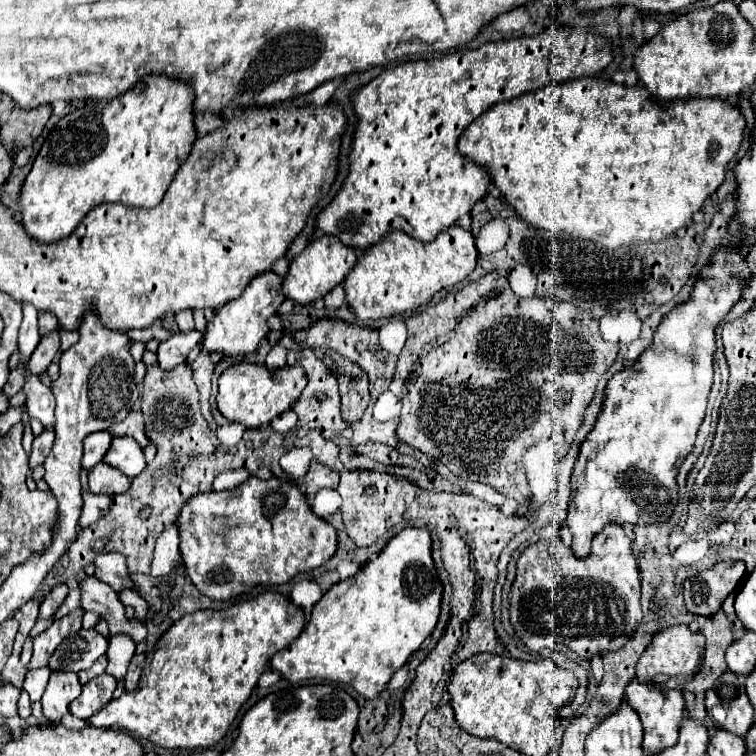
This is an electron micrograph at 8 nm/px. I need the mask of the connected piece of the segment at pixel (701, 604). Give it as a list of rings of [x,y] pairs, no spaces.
[[[719,561],[711,569],[685,579],[683,595],[685,605],[695,615],[713,615],[725,597],[745,577],[743,561]]]

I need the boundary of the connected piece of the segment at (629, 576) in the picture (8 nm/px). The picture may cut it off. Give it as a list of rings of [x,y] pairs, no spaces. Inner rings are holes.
[[[605,525],[595,537],[591,555],[579,559],[559,537],[529,545],[519,561],[509,593],[509,615],[517,637],[531,649],[543,651],[565,645],[581,659],[615,651],[635,633],[641,621],[641,581],[631,555],[631,539],[621,525]]]

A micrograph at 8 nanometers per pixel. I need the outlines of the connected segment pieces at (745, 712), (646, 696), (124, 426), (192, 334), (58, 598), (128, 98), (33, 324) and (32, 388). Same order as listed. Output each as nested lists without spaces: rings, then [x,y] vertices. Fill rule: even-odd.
[[[725,671],[715,681],[715,685],[707,691],[705,705],[707,705],[707,711],[713,705],[721,705],[727,711],[727,719],[725,719],[723,729],[733,735],[745,737],[749,727],[755,723],[755,711],[753,711],[751,701],[747,699],[743,675]]]
[[[633,679],[625,689],[625,701],[639,713],[643,723],[643,749],[657,755],[667,747],[673,747],[679,737],[679,727],[685,717],[685,701],[681,689],[645,689],[637,679]]]
[[[131,411],[131,413],[125,417],[125,421],[117,423],[117,425],[111,425],[109,431],[111,431],[115,437],[119,437],[119,435],[131,435],[131,437],[133,437],[139,445],[143,445],[143,447],[151,445],[151,439],[149,439],[147,433],[145,433],[145,421],[143,421],[143,413],[141,413],[141,411]]]
[[[189,331],[189,333],[177,333],[167,341],[159,343],[159,349],[157,349],[159,365],[163,369],[173,369],[175,365],[183,363],[189,351],[199,343],[199,339],[201,339],[199,331]]]
[[[63,583],[63,585],[57,585],[45,599],[43,599],[43,603],[41,603],[41,607],[39,607],[39,619],[49,619],[49,617],[53,617],[55,613],[57,613],[57,609],[63,605],[63,601],[65,601],[65,597],[67,597],[67,585]]]
[[[147,77],[145,85],[137,85],[137,89],[129,89],[129,93],[123,93],[121,97],[115,97],[113,101],[87,101],[83,109],[75,109],[73,113],[65,115],[47,135],[47,139],[43,141],[43,147],[21,187],[19,193],[19,209],[21,209],[21,225],[27,231],[27,235],[35,241],[41,243],[53,243],[59,241],[63,237],[69,237],[75,227],[81,223],[81,219],[87,215],[87,211],[91,211],[93,207],[101,205],[101,203],[121,203],[125,207],[131,209],[153,209],[155,205],[161,203],[169,183],[175,177],[175,171],[181,167],[181,163],[187,159],[193,143],[195,143],[197,135],[195,135],[195,127],[193,127],[193,93],[189,93],[189,85],[169,79],[169,77]]]
[[[23,303],[23,323],[19,329],[19,367],[27,367],[31,353],[37,347],[37,341],[41,339],[37,333],[37,315],[39,311],[33,309],[33,305]]]
[[[27,375],[23,383],[23,393],[27,397],[27,413],[39,419],[47,429],[55,429],[55,397],[49,387],[45,387],[39,375]]]

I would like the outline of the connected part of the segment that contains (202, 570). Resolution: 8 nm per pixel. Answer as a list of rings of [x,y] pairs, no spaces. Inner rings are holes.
[[[249,477],[247,483],[231,491],[209,491],[197,495],[181,509],[179,529],[181,529],[179,551],[185,563],[187,577],[195,583],[195,587],[203,595],[217,601],[243,595],[255,585],[269,585],[271,581],[273,585],[287,583],[297,573],[327,563],[337,549],[335,529],[311,511],[307,497],[299,491],[295,483],[287,481],[287,491],[285,491],[285,481],[279,477],[271,477],[271,479]]]

